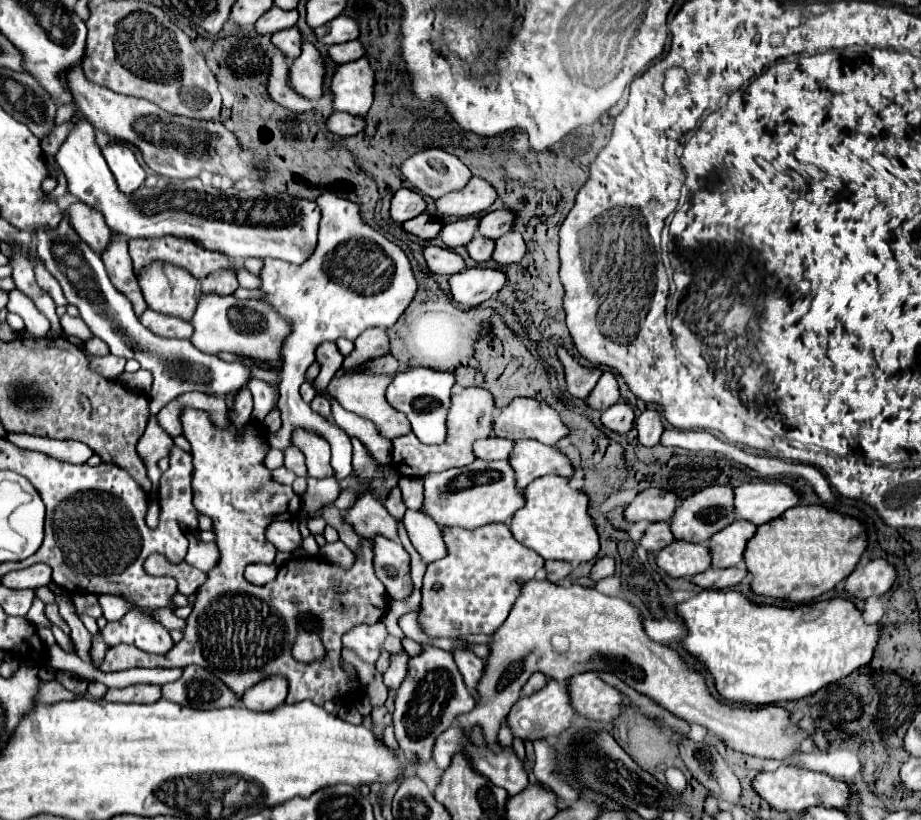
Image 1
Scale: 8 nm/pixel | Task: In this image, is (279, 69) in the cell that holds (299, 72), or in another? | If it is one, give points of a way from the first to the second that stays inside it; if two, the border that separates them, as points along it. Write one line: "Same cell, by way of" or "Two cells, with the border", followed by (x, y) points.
Two cells, with the border (293, 61), (289, 67), (289, 85), (298, 94), (301, 94), (301, 97), (316, 102)

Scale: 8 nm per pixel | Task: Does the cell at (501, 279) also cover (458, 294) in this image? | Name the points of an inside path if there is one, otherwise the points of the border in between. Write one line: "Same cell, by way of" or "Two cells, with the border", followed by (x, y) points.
Same cell, by way of (479, 284)

